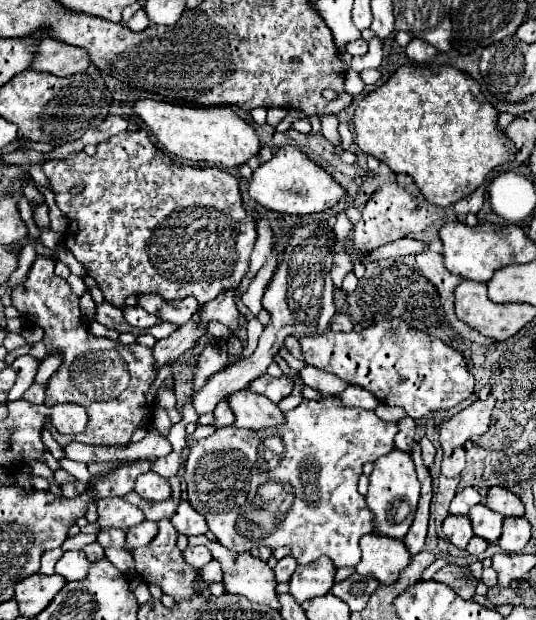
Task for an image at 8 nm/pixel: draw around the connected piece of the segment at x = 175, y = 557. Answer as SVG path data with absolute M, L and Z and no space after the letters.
M160 519L158 521L158 535L154 537L154 541L140 547L140 549L134 549L132 553L134 553L134 561L136 561L136 571L142 575L142 579L146 583L158 585L164 593L172 595L178 601L178 599L190 599L196 593L194 591L196 571L184 563L182 553L176 547L176 535L178 535L178 531L172 527L170 519Z

